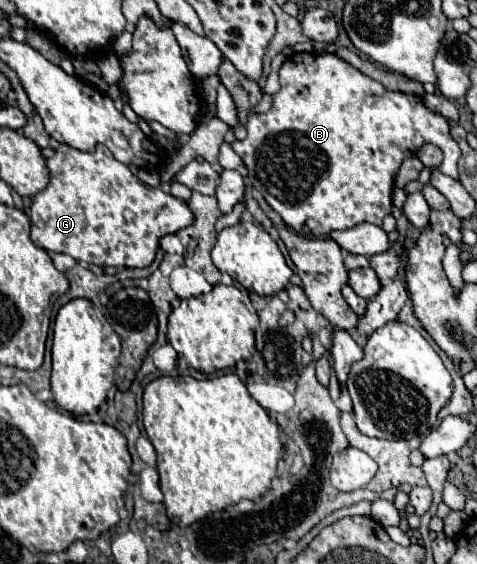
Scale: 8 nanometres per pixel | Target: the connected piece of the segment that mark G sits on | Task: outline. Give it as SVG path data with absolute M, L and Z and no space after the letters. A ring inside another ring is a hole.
M59 144L59 148L55 150L55 154L53 154L51 158L47 158L47 160L45 160L45 164L47 164L47 170L49 170L49 184L47 184L47 188L45 188L45 190L37 192L37 194L31 198L31 208L29 208L31 240L33 240L39 248L43 248L43 250L69 254L69 256L73 256L77 262L83 262L83 264L119 266L119 268L145 268L145 266L149 266L149 264L153 262L153 256L155 256L155 252L157 252L157 248L159 248L159 240L161 240L165 234L173 234L173 232L177 232L177 230L181 230L181 228L187 228L187 226L191 226L191 224L193 224L193 220L195 220L195 218L193 218L193 214L191 214L191 210L187 208L187 204L185 204L183 200L177 200L175 196L165 194L161 188L147 186L145 182L141 182L139 178L135 178L135 176L133 176L133 172L131 172L125 164L117 162L117 160L113 158L113 154L111 154L105 146L101 146L101 144L97 144L95 152L81 152L81 150L75 150L75 148L67 146L67 144ZM127 208L135 214L135 216L133 216L133 220L127 220L127 218L123 216Z

